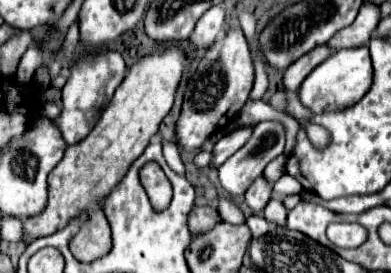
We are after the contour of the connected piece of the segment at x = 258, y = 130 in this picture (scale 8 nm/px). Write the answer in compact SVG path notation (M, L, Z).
M262 121L258 125L254 125L252 129L252 137L248 139L248 143L244 147L240 147L220 169L218 169L218 181L220 187L230 195L230 197L238 197L244 195L246 189L262 175L264 167L276 159L278 155L284 153L284 127L278 121Z

